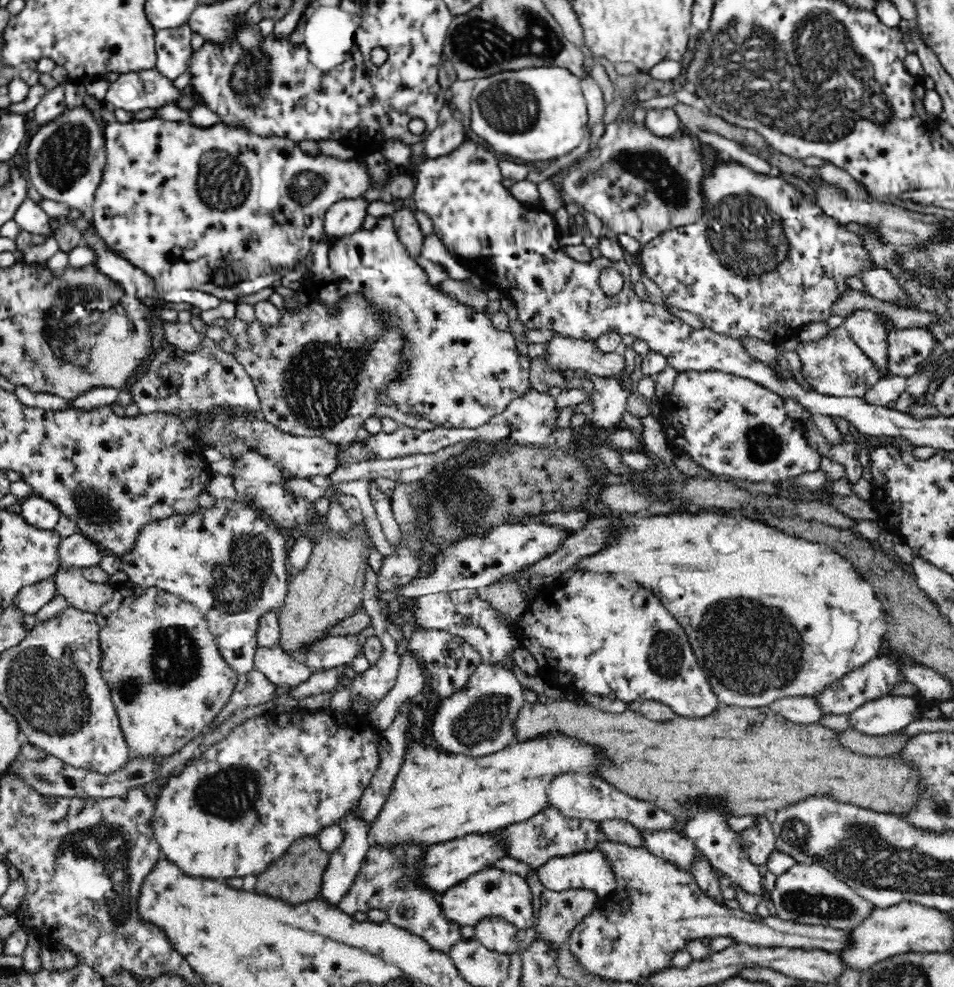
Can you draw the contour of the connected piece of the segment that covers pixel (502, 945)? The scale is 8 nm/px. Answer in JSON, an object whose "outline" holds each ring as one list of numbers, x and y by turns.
{"outline":[[501,913,482,916,473,927,476,940,486,948,498,952,514,952,517,948,516,934,520,928]]}

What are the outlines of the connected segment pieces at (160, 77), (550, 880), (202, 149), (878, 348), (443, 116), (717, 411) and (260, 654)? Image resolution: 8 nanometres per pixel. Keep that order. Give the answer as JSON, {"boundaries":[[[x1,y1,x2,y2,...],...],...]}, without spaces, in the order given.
{"boundaries":[[[157,68,142,72,129,72,109,83,104,103,111,109,121,109,130,114,140,110,154,110,176,102,184,96,182,92,175,89,171,80,166,78]],[[596,851,558,856,536,870,545,888,556,892,585,886,608,895,617,885,610,863]],[[91,114,91,120,103,137,104,171,102,182,97,188,93,209,94,224,98,235,106,245,118,256,129,260,135,267,140,268,152,282,156,296,164,300,180,302,180,292,184,290,202,290,206,292,206,284,216,286,230,286,245,280,254,280,262,275,278,273,280,268,294,269,304,254,325,236,322,226,324,212,330,205,340,203,341,200,354,200,362,198,363,194,375,186,369,179,366,168,357,162,337,160,331,156,317,155,312,157,302,151,298,145,290,140,258,139,244,130,231,130,220,128,217,123,210,128,196,128,182,121,144,120,144,121,118,121,96,120]],[[863,309,848,315,844,326,848,329,852,340,872,362,872,368,878,372,879,380,888,380,896,378,896,375,890,366,889,332,886,332,878,318,878,314]],[[445,97,436,130,424,142,423,153,425,160,436,160,451,152,460,145,469,133,464,131,462,123,454,118,454,110,450,108,448,97]],[[711,369,710,371,679,372,672,390,660,401,657,421,660,423,668,450,673,456,688,456,700,468,718,479,750,482,750,484,778,484,808,472,820,470,822,453,807,439,805,425,798,424,784,407,784,398,762,382,749,377]],[[258,645,253,659,255,669,266,675,273,685,294,686,310,676,311,670,305,663,294,662,278,645]]]}

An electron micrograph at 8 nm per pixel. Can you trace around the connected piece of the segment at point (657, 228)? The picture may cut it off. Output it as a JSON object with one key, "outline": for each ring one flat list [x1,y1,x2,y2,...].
{"outline":[[633,116,617,118,605,128,594,158,563,179,560,196,594,212,610,228,608,237,626,233,647,244,667,229,698,218,698,179,703,168,692,147,694,139,688,133,678,140,651,136,643,124,633,122]]}

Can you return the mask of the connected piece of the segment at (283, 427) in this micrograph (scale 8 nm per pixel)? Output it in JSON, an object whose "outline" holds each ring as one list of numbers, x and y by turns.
{"outline":[[365,289,354,290,354,292,342,292,342,296,338,296,336,300,323,300,322,298,311,298,309,302,303,304,299,310,281,309,278,321,274,325,267,325,261,320,255,319,253,322,244,322,240,318,216,318,214,324,220,326,226,334,230,334,236,342,234,348,234,359,244,367,247,376,250,378,251,384,254,385,256,396,258,397,259,410,262,414,262,419,286,434,292,436,309,436,309,437,324,437,326,440,338,445,352,445,356,442,356,432,364,426,364,422,368,418,382,418,380,414,380,398,389,396,392,387,400,387,406,384,406,380,412,380,417,374,416,362,417,355,414,353,417,343,413,340,412,333,404,329,401,324,400,313,393,312,392,308,385,308,385,305,378,305,372,296,365,292]]}

